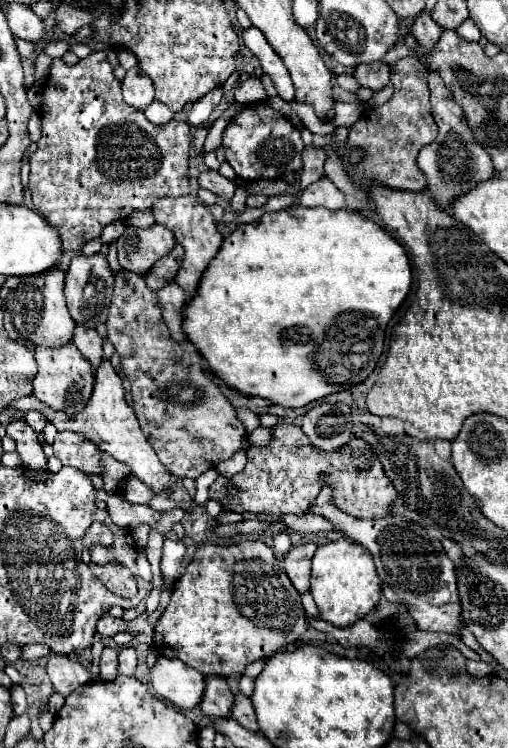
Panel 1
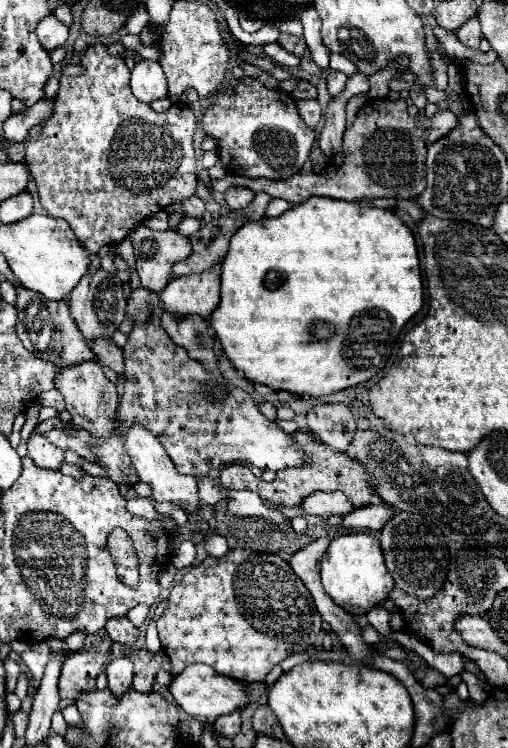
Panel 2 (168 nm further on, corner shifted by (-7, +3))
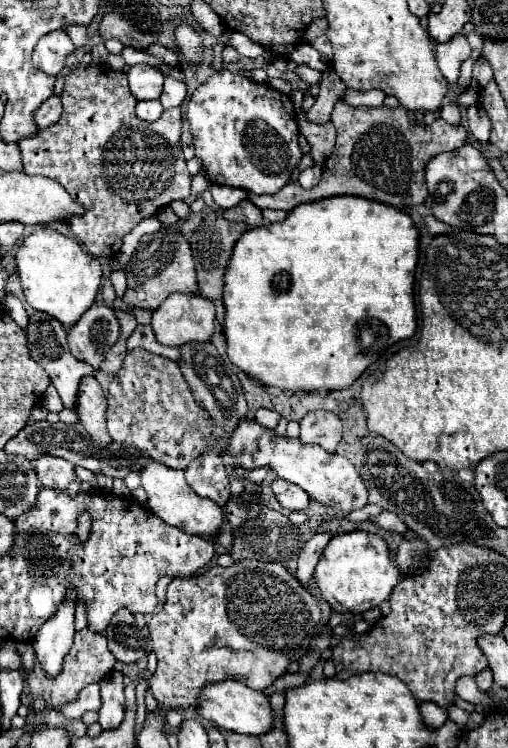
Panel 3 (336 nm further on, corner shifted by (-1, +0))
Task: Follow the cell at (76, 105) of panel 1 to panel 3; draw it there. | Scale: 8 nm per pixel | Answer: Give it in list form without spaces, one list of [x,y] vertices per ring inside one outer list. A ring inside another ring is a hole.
[[[90,63],[88,67],[76,67],[64,75],[64,91],[60,95],[64,111],[58,123],[40,129],[34,139],[22,139],[18,143],[24,163],[24,173],[42,175],[58,181],[70,197],[84,207],[82,215],[68,217],[66,225],[74,233],[76,241],[86,247],[86,251],[98,259],[116,257],[120,253],[122,237],[142,219],[156,215],[158,209],[170,205],[176,199],[190,197],[190,173],[186,169],[186,159],[180,147],[182,117],[180,107],[166,109],[162,117],[154,123],[142,121],[136,113],[136,99],[128,89],[128,79],[124,71],[112,71],[106,65]]]

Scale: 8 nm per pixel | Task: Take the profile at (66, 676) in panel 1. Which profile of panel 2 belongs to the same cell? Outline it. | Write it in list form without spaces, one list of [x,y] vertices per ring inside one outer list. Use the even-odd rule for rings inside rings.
[[[99,642],[66,658],[60,674],[60,698],[74,702],[80,692],[96,690],[96,678],[106,670],[111,650],[112,646]]]

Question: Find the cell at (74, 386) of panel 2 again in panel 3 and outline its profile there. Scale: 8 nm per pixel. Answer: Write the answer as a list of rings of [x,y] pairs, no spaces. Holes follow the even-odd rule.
[[[96,377],[82,379],[78,387],[78,399],[76,399],[78,421],[84,425],[88,435],[100,445],[110,443],[108,431],[106,431],[106,407],[108,407],[106,397]]]

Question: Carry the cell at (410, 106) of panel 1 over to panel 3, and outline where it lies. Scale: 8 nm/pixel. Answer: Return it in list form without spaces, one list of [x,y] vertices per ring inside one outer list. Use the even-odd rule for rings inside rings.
[[[344,101],[336,103],[332,111],[332,123],[336,127],[336,147],[324,163],[322,179],[316,187],[304,189],[298,181],[290,181],[282,191],[274,195],[254,195],[250,191],[248,199],[262,207],[292,211],[300,203],[310,203],[336,195],[356,195],[370,201],[380,201],[392,207],[418,205],[426,199],[424,167],[426,161],[442,151],[454,151],[466,143],[466,129],[462,125],[450,125],[444,119],[436,119],[426,127],[412,125],[406,117],[406,109],[396,107],[352,107]],[[354,151],[354,163],[352,163]]]

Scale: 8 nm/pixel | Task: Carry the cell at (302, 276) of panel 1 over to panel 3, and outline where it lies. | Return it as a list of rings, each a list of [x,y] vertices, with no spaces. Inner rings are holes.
[[[354,195],[320,199],[314,203],[298,205],[288,217],[274,225],[262,225],[248,229],[234,245],[230,267],[224,275],[224,337],[228,347],[228,359],[242,369],[248,377],[262,385],[280,387],[284,391],[340,391],[348,389],[372,363],[376,363],[384,351],[400,339],[408,339],[416,331],[416,305],[414,305],[414,269],[418,261],[418,229],[414,221],[396,207],[360,199]]]

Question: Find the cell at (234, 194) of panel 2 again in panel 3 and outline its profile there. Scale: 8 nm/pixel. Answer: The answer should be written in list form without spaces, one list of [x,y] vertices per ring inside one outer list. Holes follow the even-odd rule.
[[[248,199],[240,201],[236,207],[224,209],[222,215],[228,221],[244,221],[250,227],[260,227],[262,225],[262,213],[260,213],[260,209],[252,201],[248,201]]]

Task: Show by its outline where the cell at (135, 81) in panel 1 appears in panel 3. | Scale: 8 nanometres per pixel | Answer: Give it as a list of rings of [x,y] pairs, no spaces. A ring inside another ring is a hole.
[[[134,65],[128,69],[128,85],[130,91],[136,99],[148,101],[148,99],[158,99],[162,93],[162,83],[164,75],[152,65]]]

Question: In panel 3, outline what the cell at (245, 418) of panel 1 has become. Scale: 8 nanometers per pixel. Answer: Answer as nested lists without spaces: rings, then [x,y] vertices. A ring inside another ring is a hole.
[[[264,407],[256,409],[256,421],[260,421],[260,425],[264,425],[268,429],[274,429],[278,419],[280,419],[280,413],[276,413],[276,411],[270,411],[270,409],[264,409]]]

